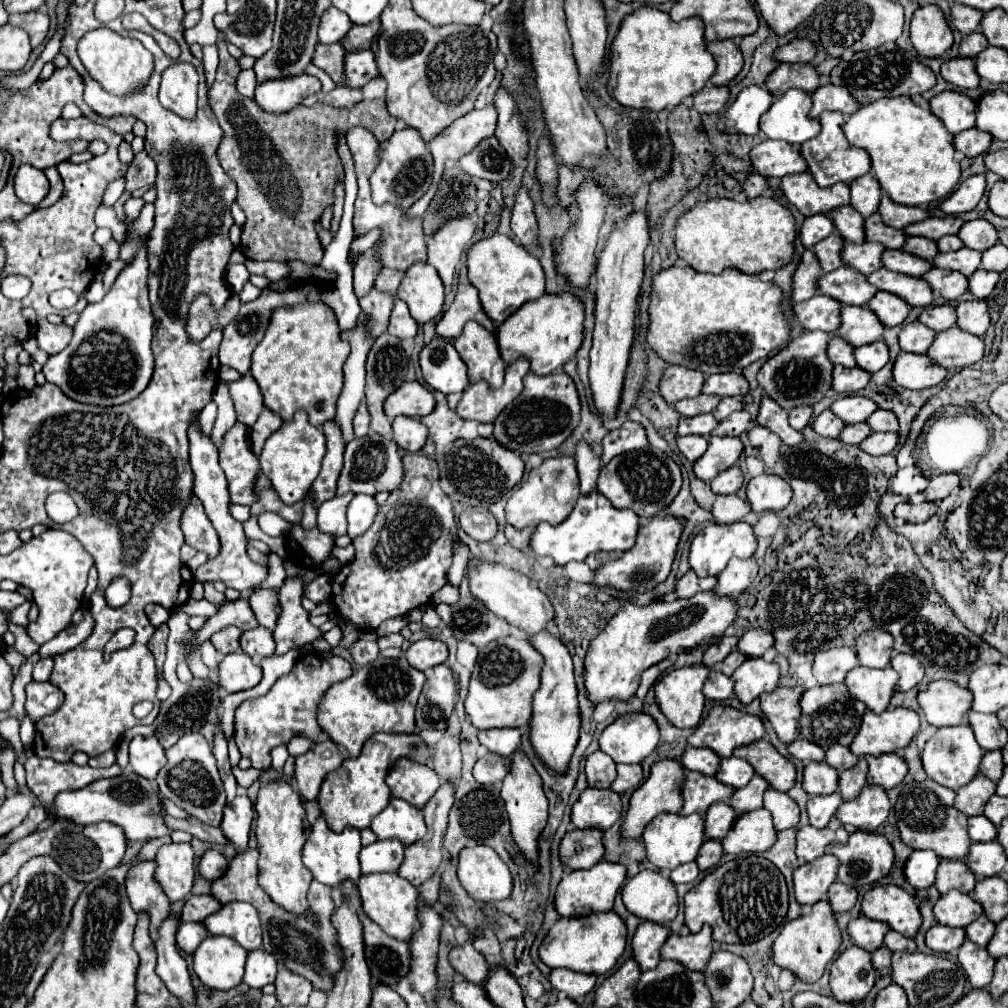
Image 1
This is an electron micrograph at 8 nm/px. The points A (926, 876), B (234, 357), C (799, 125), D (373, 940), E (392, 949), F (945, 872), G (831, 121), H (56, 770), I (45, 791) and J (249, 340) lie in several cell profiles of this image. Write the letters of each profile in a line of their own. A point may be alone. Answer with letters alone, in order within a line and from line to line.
A
B J
C
D E
F
G
H I

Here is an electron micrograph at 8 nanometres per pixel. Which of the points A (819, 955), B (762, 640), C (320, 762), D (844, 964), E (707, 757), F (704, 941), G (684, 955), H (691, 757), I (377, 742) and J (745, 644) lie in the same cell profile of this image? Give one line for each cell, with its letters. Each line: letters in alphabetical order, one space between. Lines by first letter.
A
B J
C
D
E H
F G
I

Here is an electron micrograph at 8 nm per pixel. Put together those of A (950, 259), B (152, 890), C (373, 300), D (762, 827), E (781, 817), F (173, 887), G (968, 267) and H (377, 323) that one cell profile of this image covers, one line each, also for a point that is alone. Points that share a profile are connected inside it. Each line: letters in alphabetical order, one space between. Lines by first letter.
A G
B
C H
D
E
F

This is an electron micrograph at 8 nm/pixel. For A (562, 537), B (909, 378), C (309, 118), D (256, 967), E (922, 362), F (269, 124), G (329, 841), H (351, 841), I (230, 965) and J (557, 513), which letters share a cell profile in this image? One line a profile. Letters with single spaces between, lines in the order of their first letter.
A
B E
C F
D
G H
I
J

